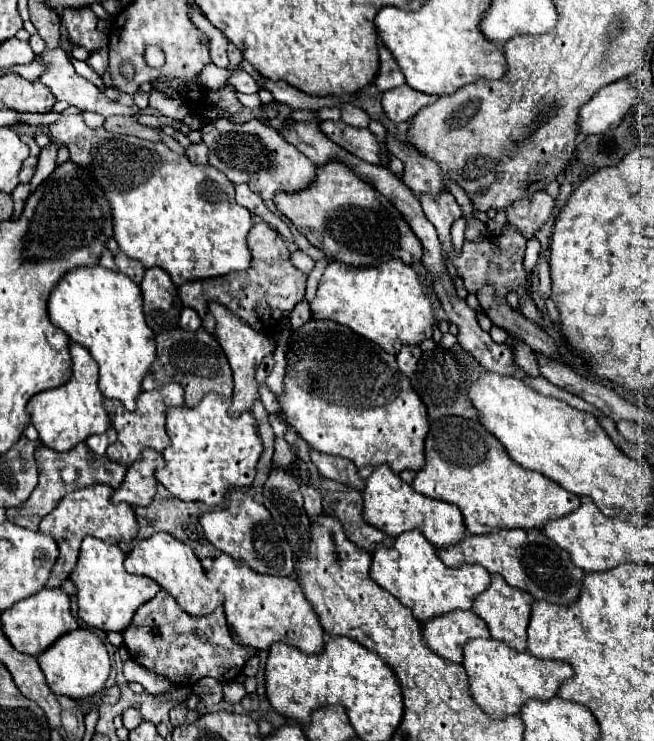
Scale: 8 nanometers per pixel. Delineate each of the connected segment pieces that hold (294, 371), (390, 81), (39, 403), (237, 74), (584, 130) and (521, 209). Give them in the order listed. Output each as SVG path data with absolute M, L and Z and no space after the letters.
M308 320L302 328L292 332L292 342L288 344L288 352L286 352L286 362L288 364L286 364L286 376L284 376L284 390L280 394L276 394L276 400L278 400L280 408L282 408L288 424L308 442L308 446L312 446L314 450L324 452L324 454L348 458L348 460L352 460L356 464L356 468L378 466L382 462L390 464L390 468L396 474L400 474L402 470L420 470L422 468L422 462L424 462L424 438L426 438L426 432L428 432L428 426L430 426L428 414L426 414L426 406L422 406L422 400L412 390L410 380L398 370L396 358L392 354L384 352L382 348L378 348L370 340L356 336L352 330L348 330L348 328L344 328L344 326L336 324L336 322L330 322L330 320Z
M380 46L380 70L376 74L374 86L378 88L378 92L386 92L386 90L398 88L402 84L404 84L404 74L400 72L392 54L384 46Z
M70 346L72 356L72 378L58 388L46 390L30 398L28 414L32 418L34 428L38 430L40 442L56 452L68 452L76 444L84 442L92 434L102 434L110 426L110 416L104 410L104 396L98 388L98 364L90 358L90 352L80 346Z
M234 70L232 76L228 78L228 84L232 84L238 92L244 92L244 94L252 94L252 92L258 92L258 86L256 82L252 80L252 76L244 70Z
M618 80L598 90L578 114L578 132L580 136L604 134L606 130L616 128L624 114L638 102L638 92L630 88L628 82Z
M534 192L530 198L516 200L514 206L508 206L506 218L526 238L530 238L548 220L548 216L552 216L552 210L554 198L548 192Z

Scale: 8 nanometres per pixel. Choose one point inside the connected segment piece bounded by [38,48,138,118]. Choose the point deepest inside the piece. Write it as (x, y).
(60, 77)

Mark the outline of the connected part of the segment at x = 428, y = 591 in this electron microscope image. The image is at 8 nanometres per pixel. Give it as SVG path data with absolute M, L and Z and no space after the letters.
M420 530L402 532L390 548L376 544L370 576L378 586L400 598L400 602L404 602L404 606L408 606L420 622L456 608L470 610L474 596L484 592L490 584L490 574L478 564L460 564L458 568L448 568L436 556L436 548L424 538Z

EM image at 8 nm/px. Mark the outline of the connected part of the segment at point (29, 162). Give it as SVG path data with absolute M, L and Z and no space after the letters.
M28 156L28 158L24 160L22 170L20 170L20 174L18 174L18 180L20 180L22 184L28 182L28 180L34 176L34 172L36 172L36 162L38 162L36 156Z

